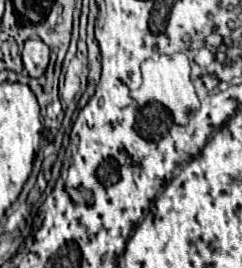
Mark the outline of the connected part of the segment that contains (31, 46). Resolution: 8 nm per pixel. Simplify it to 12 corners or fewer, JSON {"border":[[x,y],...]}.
{"border":[[30,37],[22,61],[30,77],[46,71],[50,49],[40,37]]}

